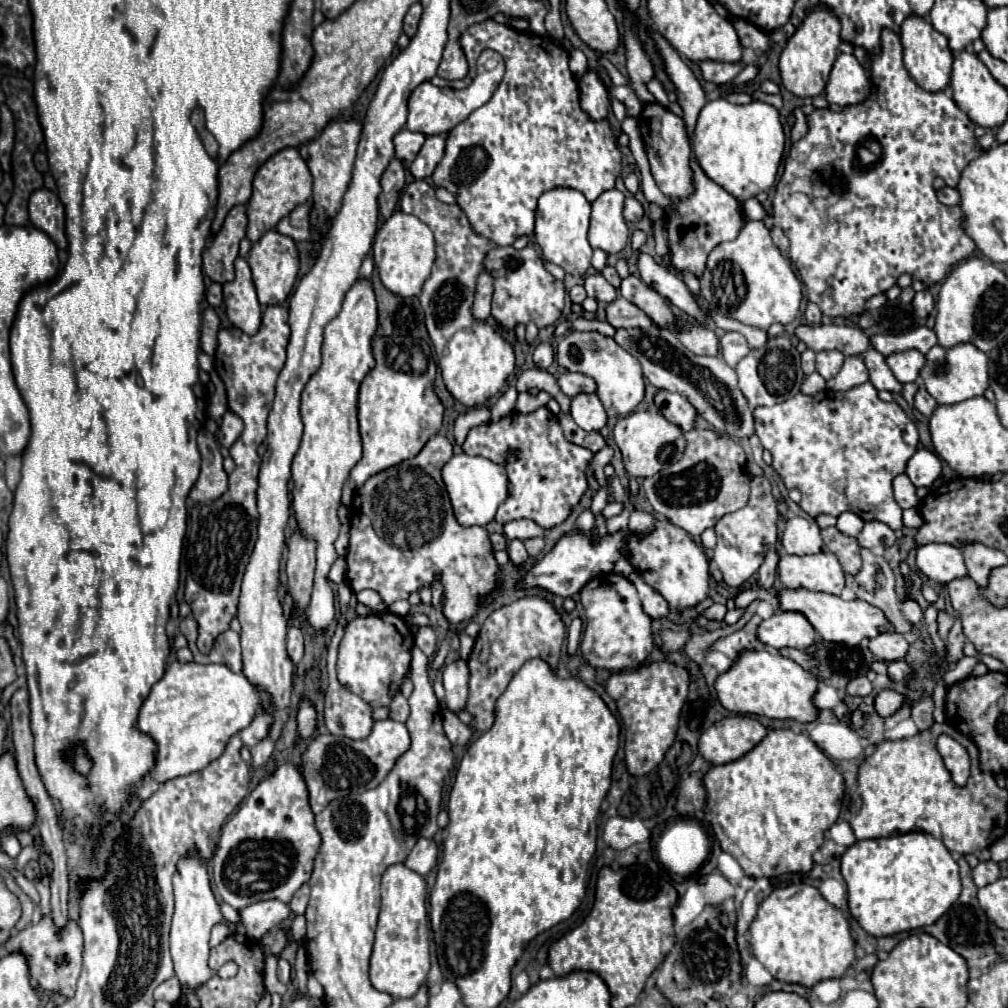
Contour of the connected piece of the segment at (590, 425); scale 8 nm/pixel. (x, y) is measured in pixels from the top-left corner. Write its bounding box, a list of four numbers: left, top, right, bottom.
[571,394,607,432]

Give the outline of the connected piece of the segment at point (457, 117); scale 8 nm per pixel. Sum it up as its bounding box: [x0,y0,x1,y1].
[405,50,505,136]

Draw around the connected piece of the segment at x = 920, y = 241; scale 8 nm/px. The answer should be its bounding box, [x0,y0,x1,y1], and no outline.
[765,30,985,318]

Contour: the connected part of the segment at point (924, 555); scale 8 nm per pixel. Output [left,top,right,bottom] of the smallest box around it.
[917,544,969,584]

